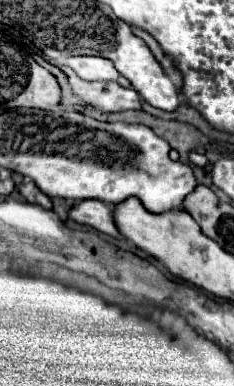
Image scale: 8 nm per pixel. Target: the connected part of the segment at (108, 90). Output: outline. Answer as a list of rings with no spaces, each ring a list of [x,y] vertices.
[[[62,66],[66,72],[70,86],[76,96],[84,102],[92,104],[100,112],[120,112],[120,110],[136,110],[140,106],[140,96],[134,88],[122,88],[118,82],[88,82],[74,76],[72,68]]]

